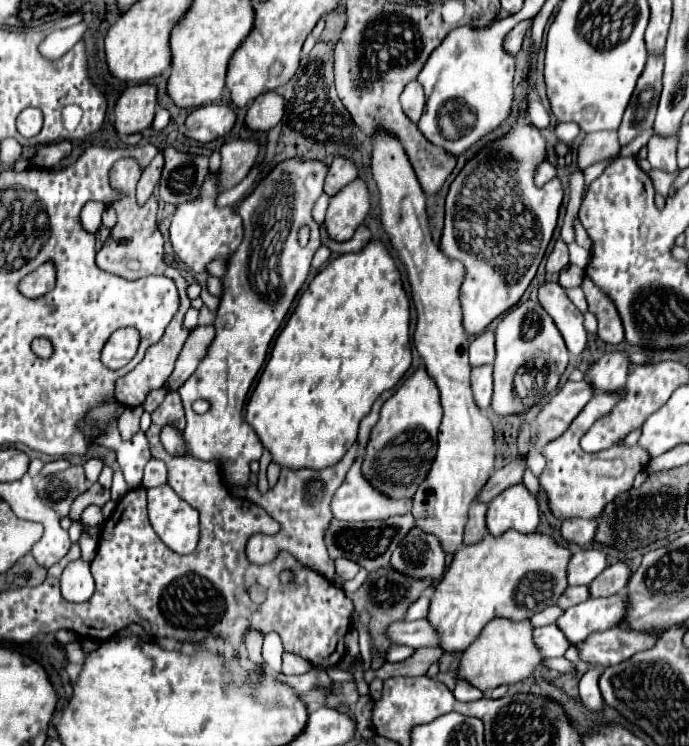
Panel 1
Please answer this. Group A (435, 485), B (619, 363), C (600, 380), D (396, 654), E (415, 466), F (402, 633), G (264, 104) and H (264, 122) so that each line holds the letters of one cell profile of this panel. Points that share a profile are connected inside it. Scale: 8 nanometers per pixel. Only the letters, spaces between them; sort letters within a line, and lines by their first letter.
A
B C
D
E
F
G H

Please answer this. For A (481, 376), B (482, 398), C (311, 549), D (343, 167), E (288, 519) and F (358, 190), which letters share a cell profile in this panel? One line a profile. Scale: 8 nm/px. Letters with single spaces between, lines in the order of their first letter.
A B
C E
D
F

